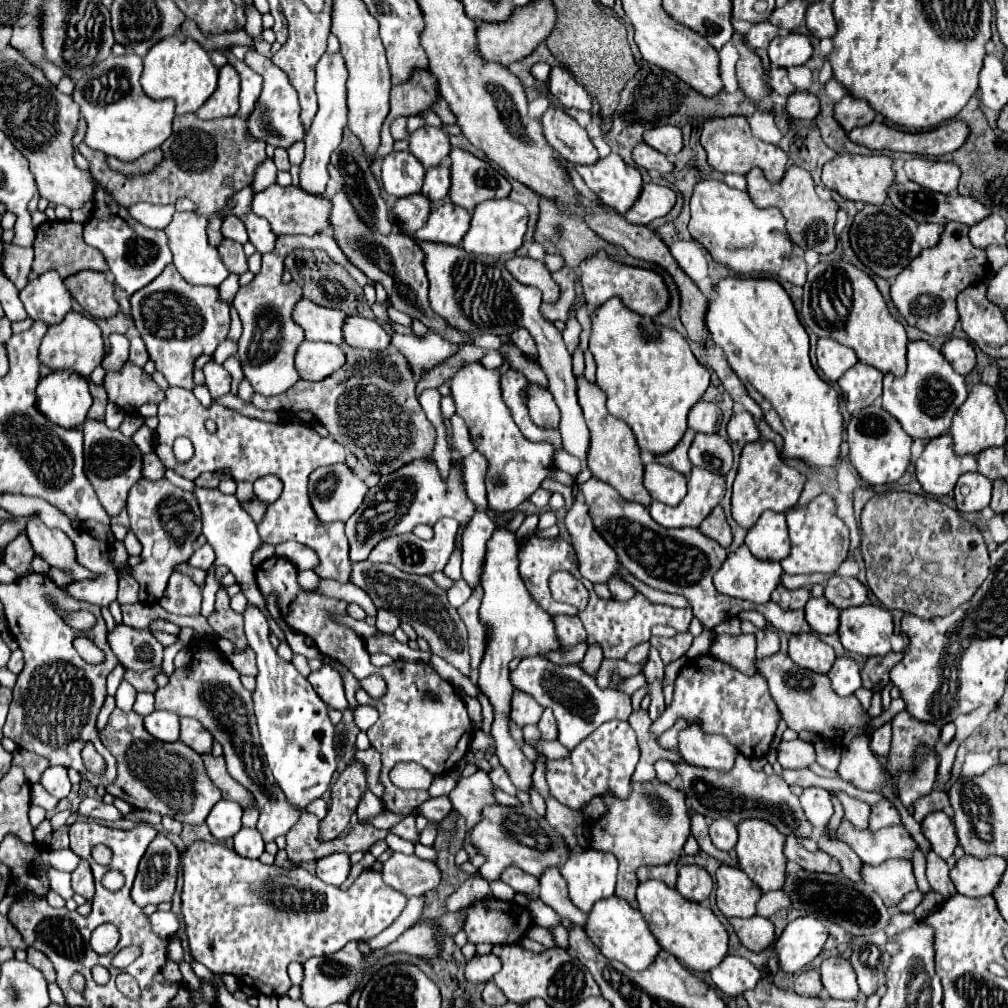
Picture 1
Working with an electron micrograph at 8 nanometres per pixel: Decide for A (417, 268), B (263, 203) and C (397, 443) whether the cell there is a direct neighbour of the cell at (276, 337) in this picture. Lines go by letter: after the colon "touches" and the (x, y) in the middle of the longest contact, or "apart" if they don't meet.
A: touches (349, 259)
B: touches (304, 234)
C: touches (277, 394)

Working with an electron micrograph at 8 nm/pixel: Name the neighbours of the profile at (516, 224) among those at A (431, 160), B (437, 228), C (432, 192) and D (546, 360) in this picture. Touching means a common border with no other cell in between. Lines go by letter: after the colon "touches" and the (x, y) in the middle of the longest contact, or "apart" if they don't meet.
A: apart
B: touches (467, 229)
C: apart
D: touches (475, 253)

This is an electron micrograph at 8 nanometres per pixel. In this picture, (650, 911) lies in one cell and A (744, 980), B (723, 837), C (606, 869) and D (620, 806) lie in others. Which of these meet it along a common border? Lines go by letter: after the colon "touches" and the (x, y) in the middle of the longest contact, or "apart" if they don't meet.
A: touches (719, 963)
B: apart
C: apart
D: touches (636, 896)

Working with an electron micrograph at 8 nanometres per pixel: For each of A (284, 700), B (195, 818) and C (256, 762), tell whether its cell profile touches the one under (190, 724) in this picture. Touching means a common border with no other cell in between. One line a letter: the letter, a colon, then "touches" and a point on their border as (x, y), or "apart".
A: apart
B: touches (189, 747)
C: touches (200, 723)

